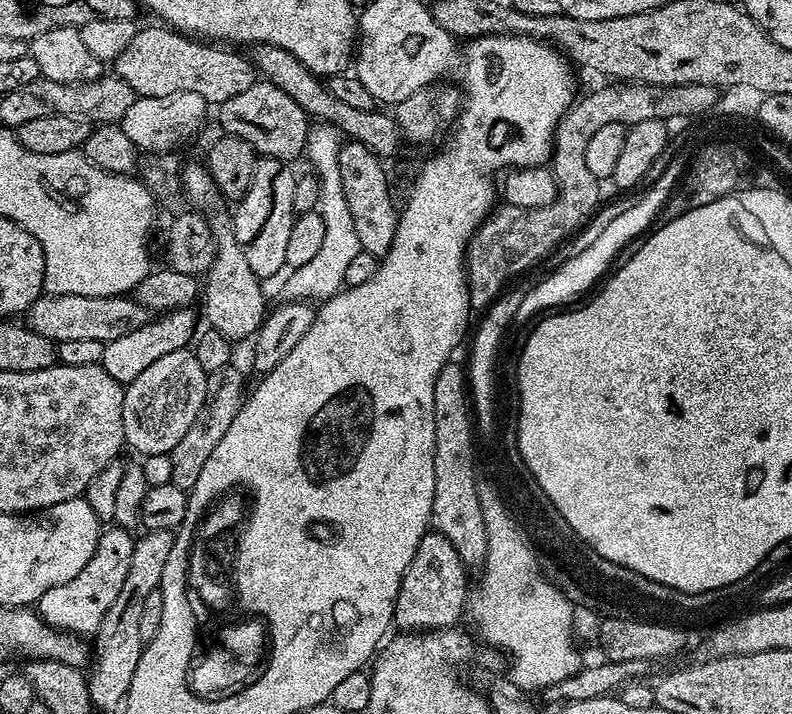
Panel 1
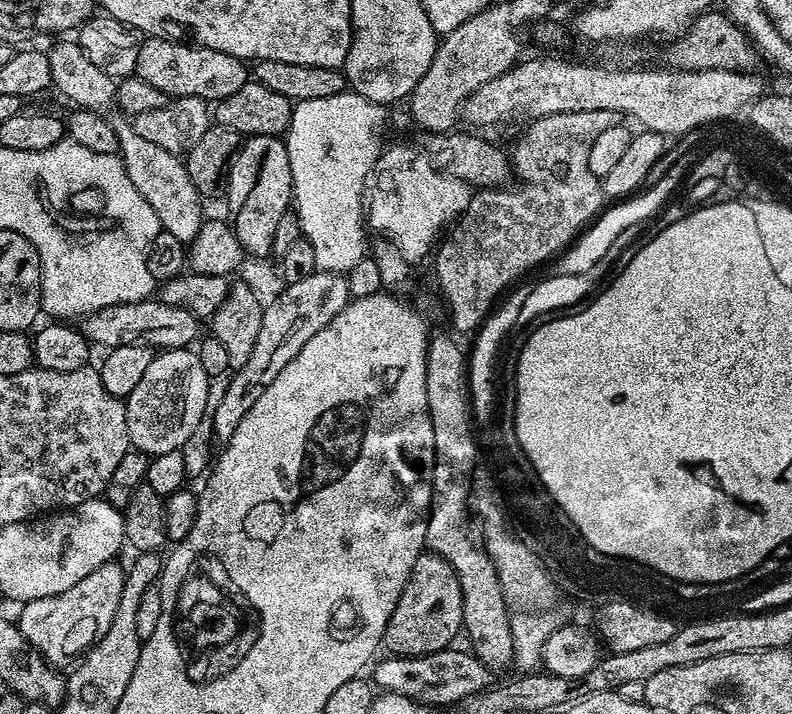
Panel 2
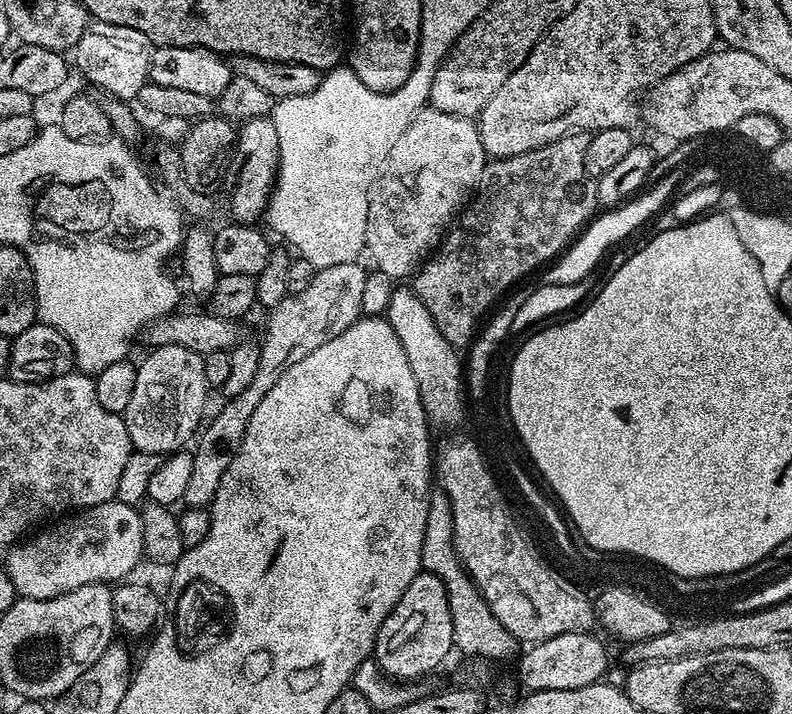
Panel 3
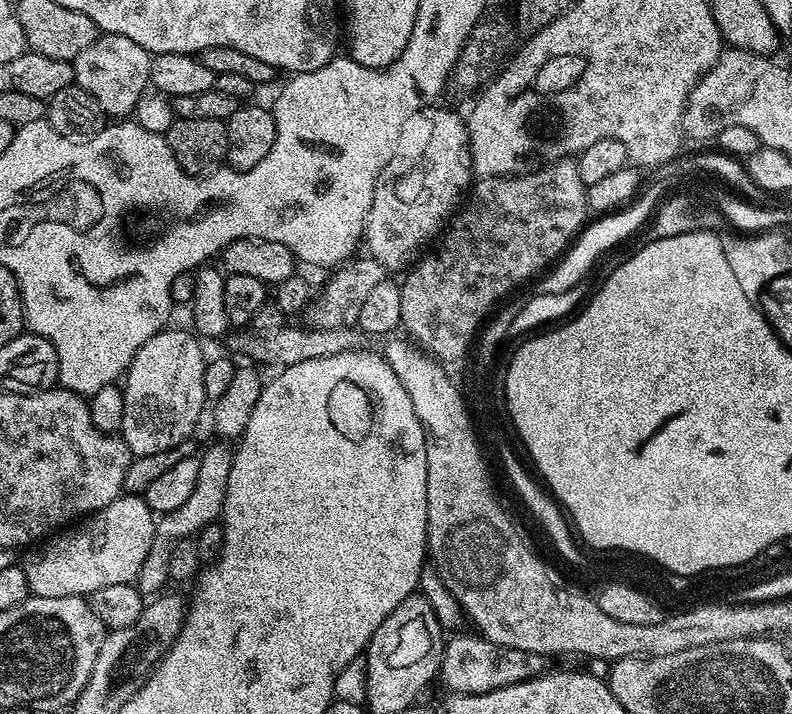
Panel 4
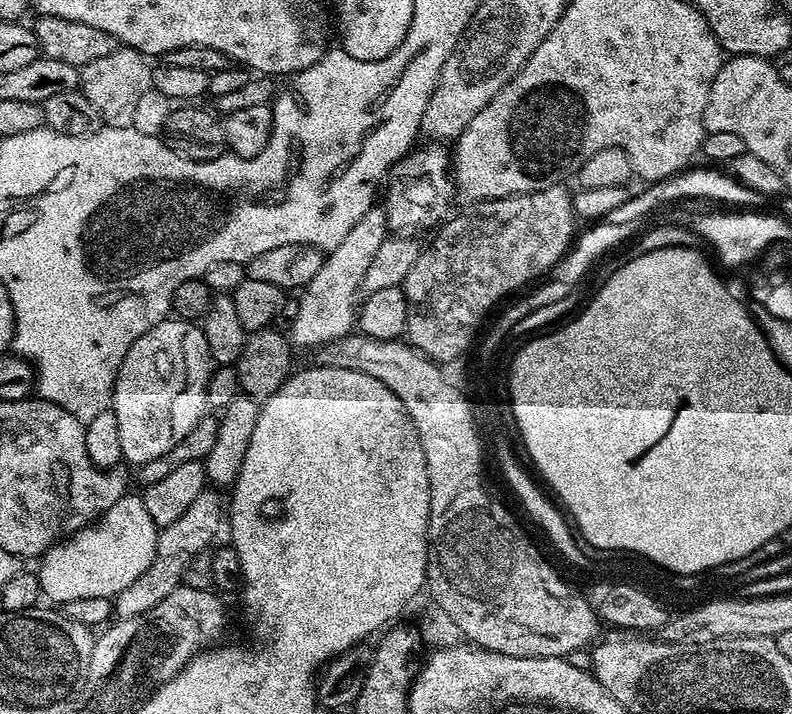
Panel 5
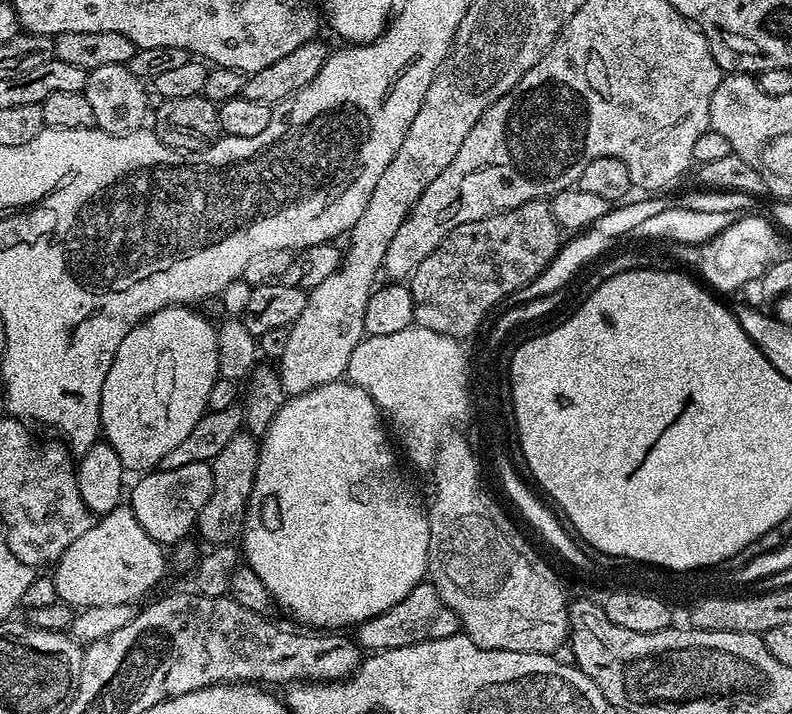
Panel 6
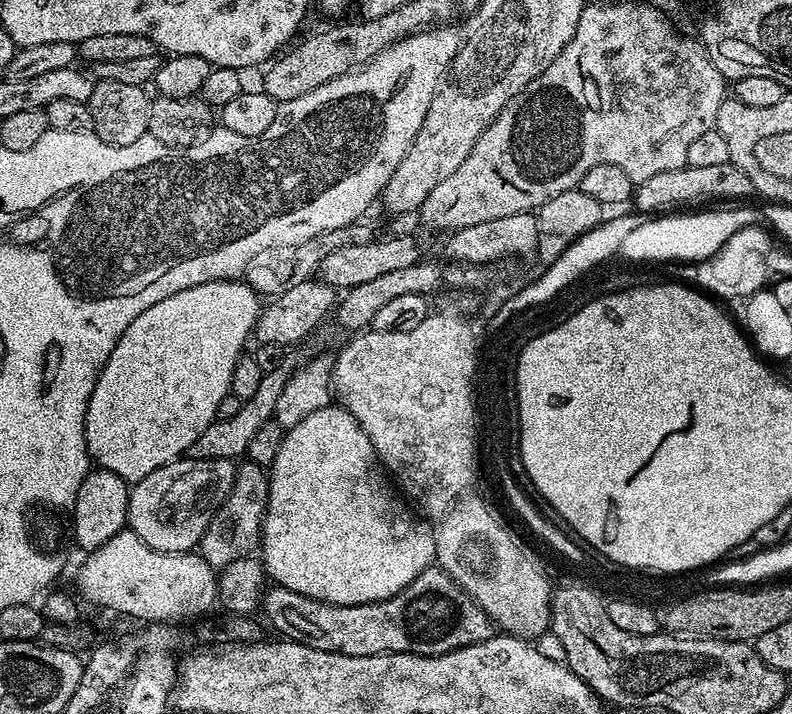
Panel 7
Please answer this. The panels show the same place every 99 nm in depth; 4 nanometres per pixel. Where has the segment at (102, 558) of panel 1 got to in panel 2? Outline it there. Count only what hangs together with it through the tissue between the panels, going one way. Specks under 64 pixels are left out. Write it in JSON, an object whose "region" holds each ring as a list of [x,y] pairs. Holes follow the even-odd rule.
{"region":[[[120,562],[103,564],[98,566],[98,570],[94,570],[94,574],[86,574],[82,582],[70,586],[70,590],[62,590],[62,594],[27,601],[21,607],[24,609],[20,612],[20,620],[18,619],[18,627],[26,642],[30,642],[30,646],[49,664],[71,665],[98,638],[102,638],[102,634],[106,634],[110,621],[114,619],[114,610],[118,610],[118,598],[122,598],[125,571],[125,565],[120,565]]]}

